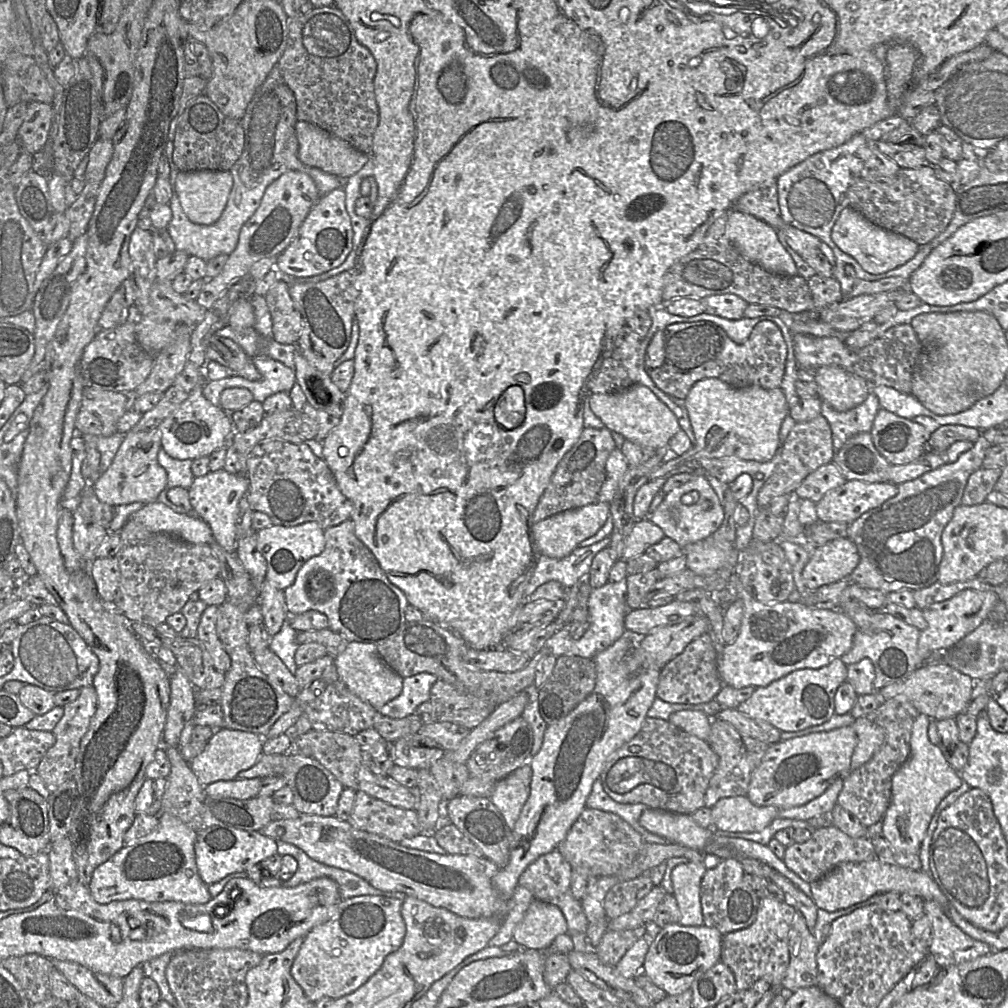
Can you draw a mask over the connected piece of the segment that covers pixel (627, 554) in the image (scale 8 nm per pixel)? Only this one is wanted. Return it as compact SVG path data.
M649 519L638 520L625 541L622 558L627 561L645 554L648 547L658 543L664 537L663 530Z

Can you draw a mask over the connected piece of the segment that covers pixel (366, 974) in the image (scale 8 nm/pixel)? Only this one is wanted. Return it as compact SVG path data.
M351 897L339 902L324 923L306 934L290 973L311 1002L323 997L336 1000L354 992L379 970L387 955L399 949L406 932L402 904L391 897Z

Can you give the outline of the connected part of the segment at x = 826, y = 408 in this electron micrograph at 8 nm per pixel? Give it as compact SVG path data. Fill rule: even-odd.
M872 392L863 403L845 412L839 412L828 402L822 401L821 414L832 430L834 456L849 438L871 431L880 408L878 397Z

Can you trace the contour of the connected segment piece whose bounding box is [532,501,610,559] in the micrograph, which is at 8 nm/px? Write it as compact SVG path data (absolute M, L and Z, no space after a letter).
M593 502L580 508L566 510L554 514L533 524L532 533L535 548L538 554L550 558L564 558L572 553L578 544L593 536L610 516L610 503Z

